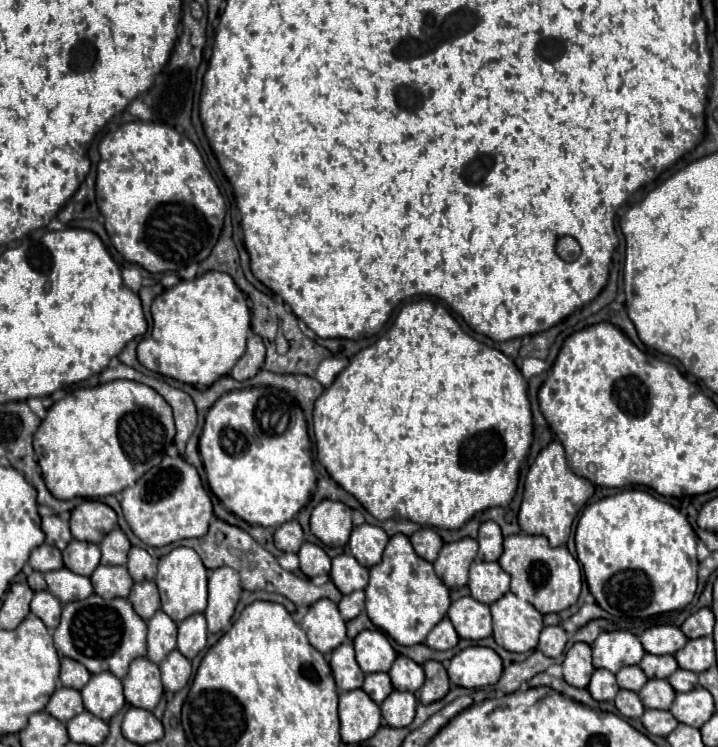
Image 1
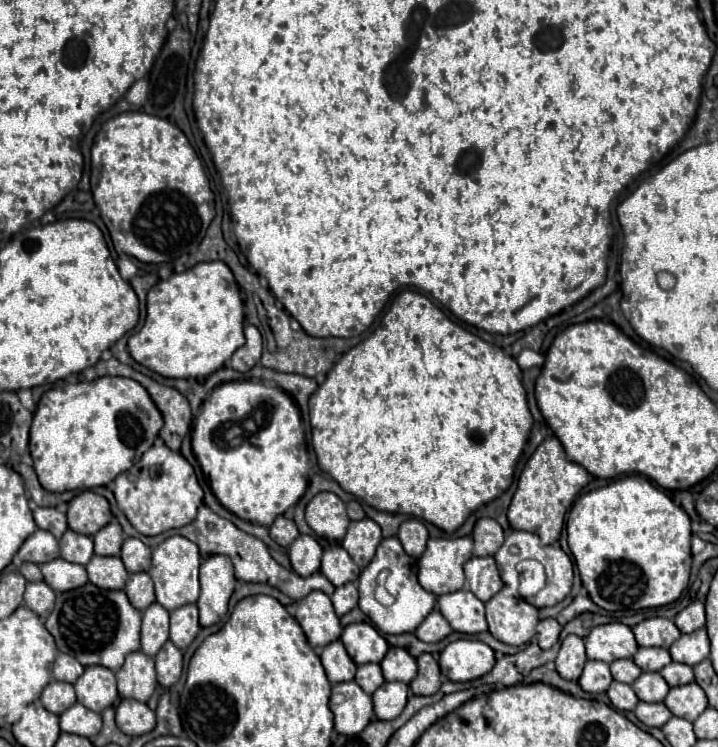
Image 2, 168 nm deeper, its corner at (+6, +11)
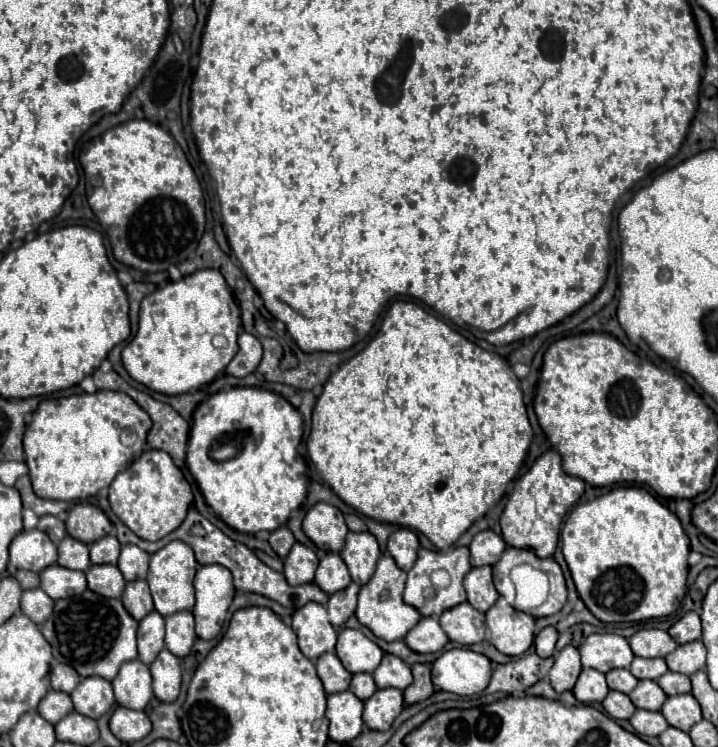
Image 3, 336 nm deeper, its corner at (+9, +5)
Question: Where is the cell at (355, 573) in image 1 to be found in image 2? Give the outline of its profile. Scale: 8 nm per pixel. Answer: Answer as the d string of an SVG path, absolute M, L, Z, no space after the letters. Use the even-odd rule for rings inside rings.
M328 547L322 557L320 571L330 579L332 585L344 585L350 581L356 581L360 577L358 565L354 565L352 557L346 553L344 547Z

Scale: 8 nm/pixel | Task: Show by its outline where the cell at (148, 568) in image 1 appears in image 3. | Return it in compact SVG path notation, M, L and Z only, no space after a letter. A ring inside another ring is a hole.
M123 545L121 557L117 567L121 569L125 581L135 581L135 579L145 579L147 569L149 569L149 553L139 549L137 545Z

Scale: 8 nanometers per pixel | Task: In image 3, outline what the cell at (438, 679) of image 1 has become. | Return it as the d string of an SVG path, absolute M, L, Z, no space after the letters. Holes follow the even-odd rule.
M415 663L413 667L413 683L403 691L405 703L419 703L433 695L433 683L431 683L431 665L429 663Z

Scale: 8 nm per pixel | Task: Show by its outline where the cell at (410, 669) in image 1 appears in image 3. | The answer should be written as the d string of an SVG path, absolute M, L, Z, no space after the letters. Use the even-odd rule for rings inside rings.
M383 655L381 665L373 671L373 679L377 689L383 687L399 687L401 691L411 685L411 667L401 661L397 655Z

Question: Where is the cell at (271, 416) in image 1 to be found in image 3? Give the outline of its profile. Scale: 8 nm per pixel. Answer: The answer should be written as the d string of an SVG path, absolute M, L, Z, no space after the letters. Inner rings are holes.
M233 387L195 409L187 467L207 505L229 527L241 533L275 531L307 497L307 465L297 451L301 437L303 417L285 397L259 387ZM219 439L233 447L233 455L221 461L211 457L211 445Z

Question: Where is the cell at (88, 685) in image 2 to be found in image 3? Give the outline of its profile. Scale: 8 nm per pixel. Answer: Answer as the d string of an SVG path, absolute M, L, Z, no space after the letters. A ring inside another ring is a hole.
M83 677L77 689L71 693L71 699L75 711L91 719L99 719L115 703L111 683L101 677Z

